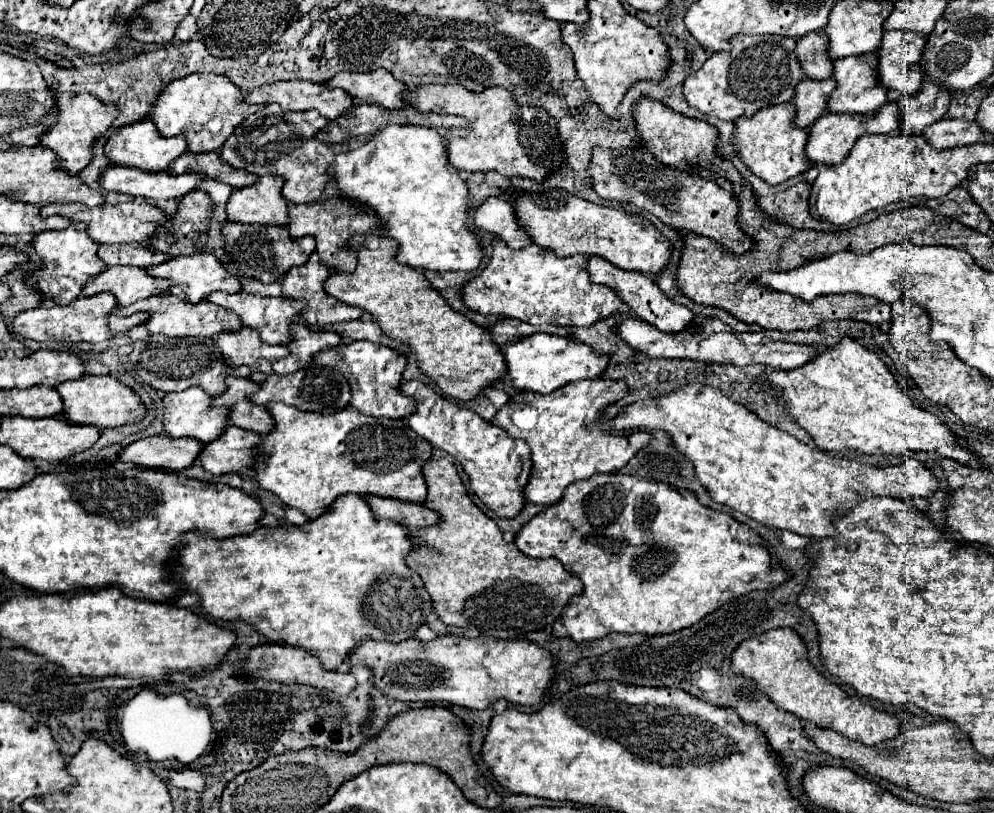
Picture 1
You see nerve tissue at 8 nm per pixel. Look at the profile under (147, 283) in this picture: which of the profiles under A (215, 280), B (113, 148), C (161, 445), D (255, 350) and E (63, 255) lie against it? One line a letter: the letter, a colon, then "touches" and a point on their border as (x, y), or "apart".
A: touches (160, 277)
B: apart
C: apart
D: apart
E: touches (91, 278)

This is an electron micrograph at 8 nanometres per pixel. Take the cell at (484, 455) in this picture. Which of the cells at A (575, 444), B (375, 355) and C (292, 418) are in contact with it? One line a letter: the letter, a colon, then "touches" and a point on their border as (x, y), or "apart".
A: touches (503, 430)
B: touches (408, 397)
C: touches (418, 434)

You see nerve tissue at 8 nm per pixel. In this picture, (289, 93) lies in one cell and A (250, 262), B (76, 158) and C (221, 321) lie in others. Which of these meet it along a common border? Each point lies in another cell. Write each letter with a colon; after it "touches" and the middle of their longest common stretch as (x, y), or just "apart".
A: apart
B: apart
C: apart

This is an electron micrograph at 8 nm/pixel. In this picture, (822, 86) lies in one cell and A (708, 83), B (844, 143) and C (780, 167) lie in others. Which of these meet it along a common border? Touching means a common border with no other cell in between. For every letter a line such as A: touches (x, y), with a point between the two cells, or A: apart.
A: touches (796, 86)
B: touches (817, 119)
C: touches (794, 117)

